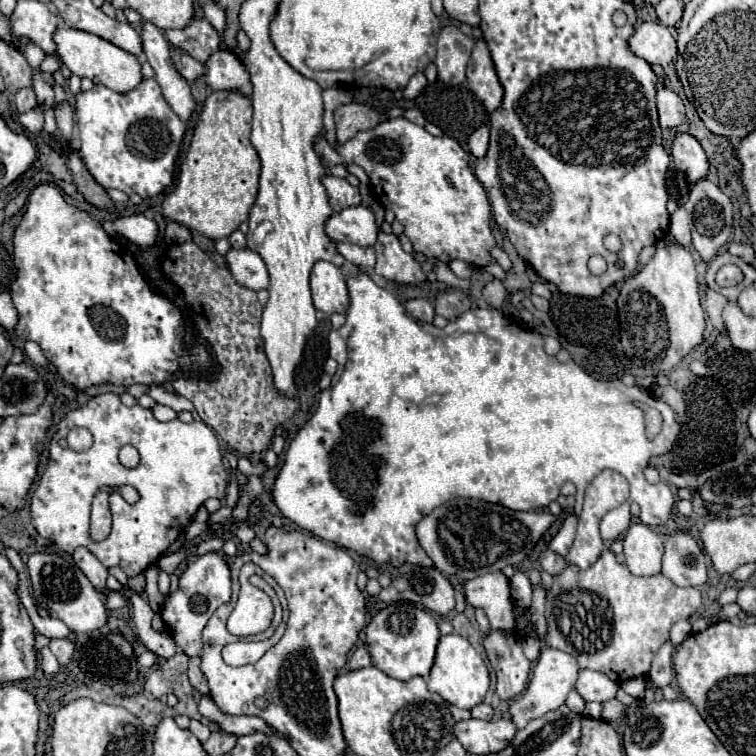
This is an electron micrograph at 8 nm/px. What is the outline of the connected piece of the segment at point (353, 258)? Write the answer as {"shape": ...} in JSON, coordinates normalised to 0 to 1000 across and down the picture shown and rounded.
{"shape":[[[446,321],[446,332],[467,351],[480,356],[496,353],[496,332],[491,327],[475,327],[467,321]]]}

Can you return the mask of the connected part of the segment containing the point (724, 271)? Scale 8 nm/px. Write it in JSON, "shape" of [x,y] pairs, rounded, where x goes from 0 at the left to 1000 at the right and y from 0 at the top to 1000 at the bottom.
{"shape":[[[956,351],[956,353],[948,358],[946,372],[948,372],[954,380],[967,380],[967,377],[983,372],[983,361],[980,361],[980,356],[978,356],[975,351]]]}

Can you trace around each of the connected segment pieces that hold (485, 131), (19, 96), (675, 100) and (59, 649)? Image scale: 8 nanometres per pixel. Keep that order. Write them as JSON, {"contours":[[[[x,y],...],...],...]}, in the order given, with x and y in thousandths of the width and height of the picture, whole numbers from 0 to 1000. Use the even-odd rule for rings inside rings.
{"contours":[[[[634,168],[623,184],[618,187],[618,194],[620,200],[628,205],[628,208],[639,208],[644,202],[644,194],[647,194],[647,168]]],[[[30,115],[20,123],[20,139],[25,149],[33,149],[46,142],[46,120],[41,115]]],[[[882,115],[869,118],[869,144],[872,144],[872,165],[874,171],[893,171],[906,157],[906,142],[896,123]]],[[[67,845],[67,853],[65,858],[70,861],[70,866],[75,869],[75,874],[81,880],[89,880],[97,869],[97,861],[99,861],[99,853],[91,848],[91,845]]]]}

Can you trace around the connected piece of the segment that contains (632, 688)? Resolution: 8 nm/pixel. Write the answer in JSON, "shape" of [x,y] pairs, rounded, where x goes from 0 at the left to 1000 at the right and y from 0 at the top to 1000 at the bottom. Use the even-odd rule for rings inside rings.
{"shape":[[[832,898],[829,903],[821,903],[821,909],[827,911],[827,917],[832,917],[840,927],[851,925],[851,914],[853,914],[853,901],[851,898]]]}

